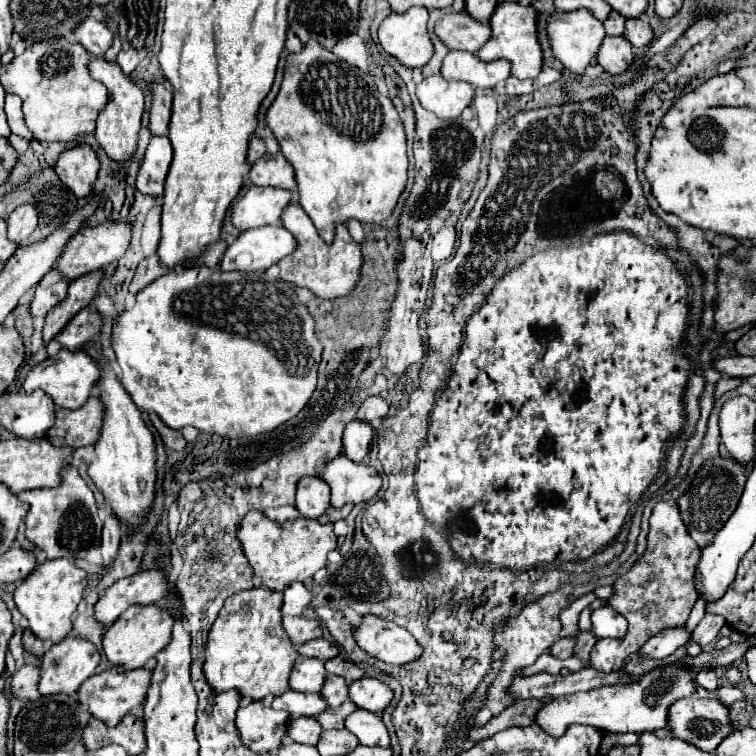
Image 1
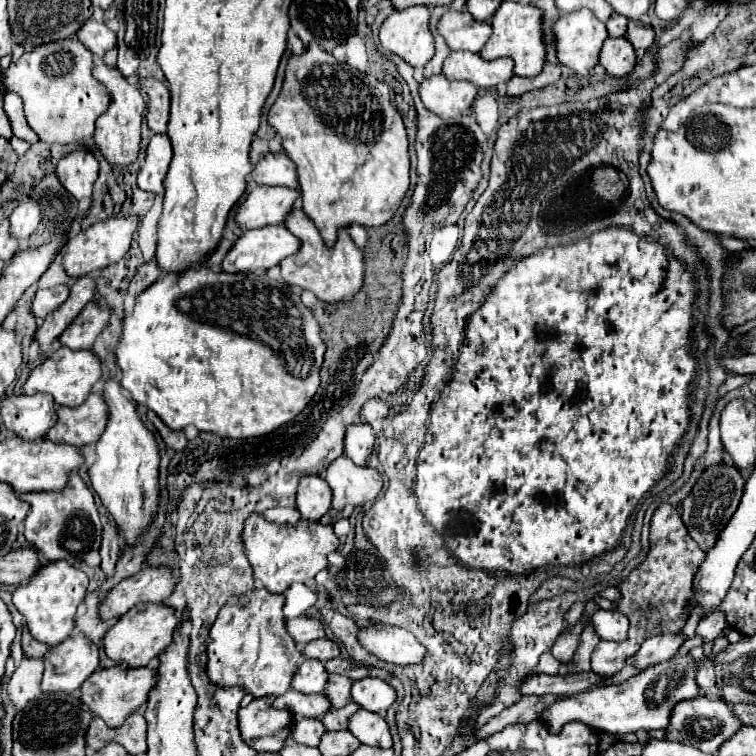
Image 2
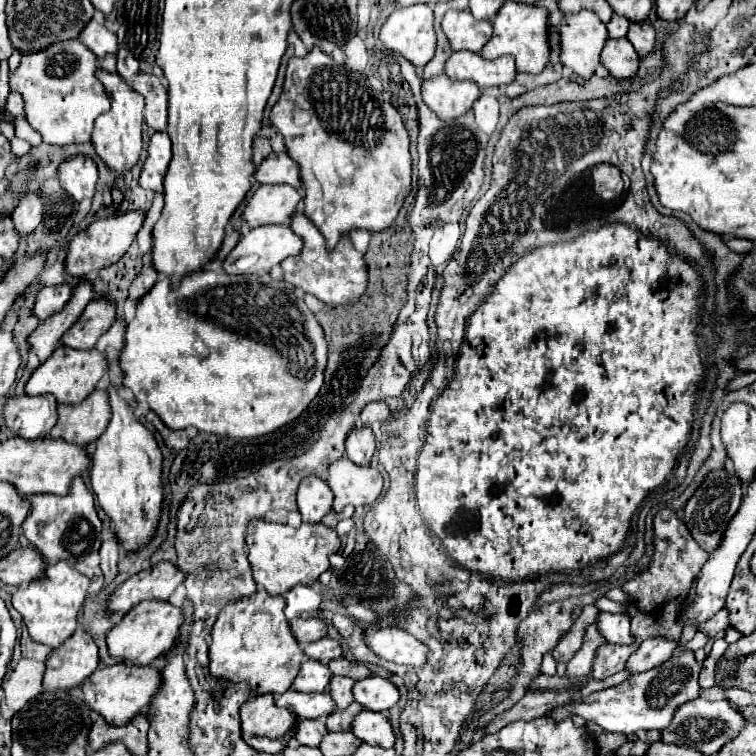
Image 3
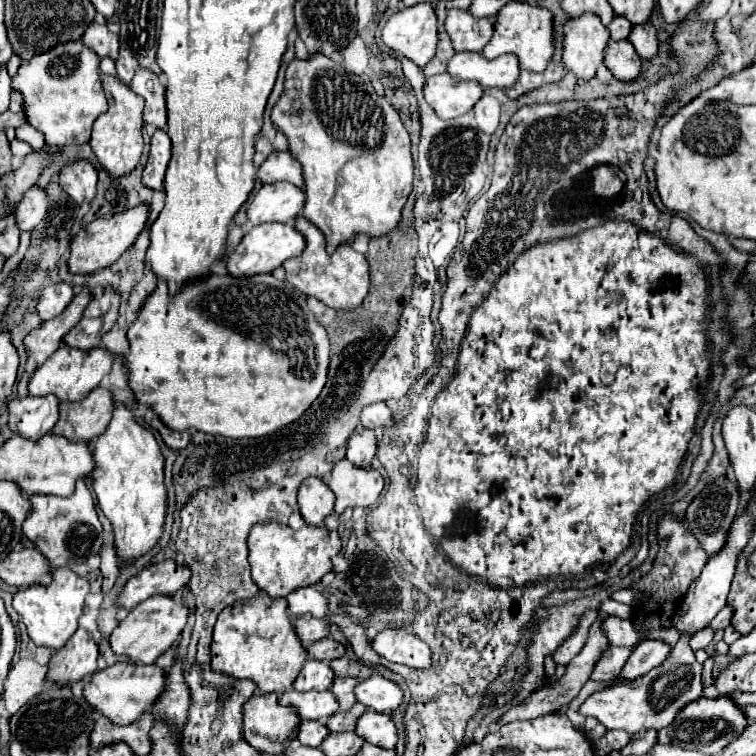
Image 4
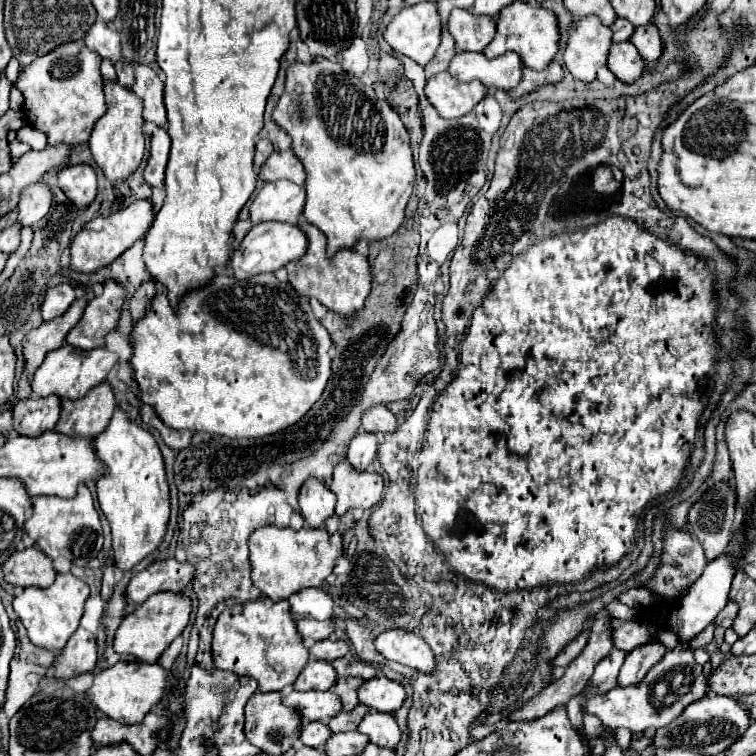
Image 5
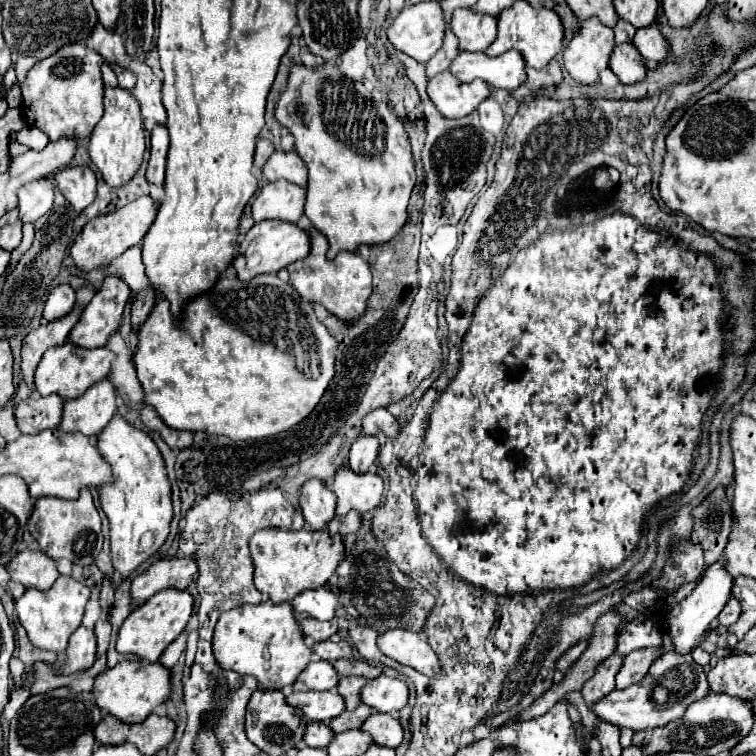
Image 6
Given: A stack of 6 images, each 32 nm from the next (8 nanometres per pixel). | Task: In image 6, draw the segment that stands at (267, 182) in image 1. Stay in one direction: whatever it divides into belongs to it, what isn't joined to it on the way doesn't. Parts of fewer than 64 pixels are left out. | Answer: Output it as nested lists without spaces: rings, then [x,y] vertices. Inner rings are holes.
[[[276,150],[276,152],[268,158],[268,162],[264,164],[262,174],[264,174],[264,178],[266,178],[268,182],[274,182],[274,180],[284,178],[284,180],[288,180],[288,182],[294,182],[294,184],[306,188],[306,178],[308,178],[306,166],[304,166],[302,158],[300,158],[294,150],[290,150],[290,152]]]

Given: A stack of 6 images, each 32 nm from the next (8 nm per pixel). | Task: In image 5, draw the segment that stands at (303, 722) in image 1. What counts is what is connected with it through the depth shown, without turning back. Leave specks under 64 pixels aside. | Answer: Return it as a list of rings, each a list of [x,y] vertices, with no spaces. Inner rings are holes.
[[[306,722],[302,724],[302,730],[300,730],[300,740],[306,744],[306,746],[312,746],[312,748],[320,748],[324,746],[324,742],[330,738],[330,730],[324,722]]]

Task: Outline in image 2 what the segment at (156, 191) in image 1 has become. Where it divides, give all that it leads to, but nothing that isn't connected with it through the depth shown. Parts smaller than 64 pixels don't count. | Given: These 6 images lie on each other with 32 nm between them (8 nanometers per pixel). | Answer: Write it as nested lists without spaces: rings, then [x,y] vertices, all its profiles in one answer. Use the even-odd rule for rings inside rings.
[[[166,134],[152,136],[148,150],[146,150],[146,162],[138,174],[138,188],[152,194],[164,194],[164,176],[168,172],[172,160],[172,146],[170,138]]]

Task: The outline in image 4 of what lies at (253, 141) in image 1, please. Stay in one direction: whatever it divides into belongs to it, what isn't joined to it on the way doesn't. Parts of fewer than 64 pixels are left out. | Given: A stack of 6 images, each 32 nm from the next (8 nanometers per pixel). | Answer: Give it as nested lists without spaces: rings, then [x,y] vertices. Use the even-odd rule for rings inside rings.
[[[258,138],[254,148],[256,148],[256,154],[254,154],[254,166],[258,168],[258,166],[268,158],[268,154],[270,154],[274,148],[272,148],[272,144],[270,144],[268,138]]]

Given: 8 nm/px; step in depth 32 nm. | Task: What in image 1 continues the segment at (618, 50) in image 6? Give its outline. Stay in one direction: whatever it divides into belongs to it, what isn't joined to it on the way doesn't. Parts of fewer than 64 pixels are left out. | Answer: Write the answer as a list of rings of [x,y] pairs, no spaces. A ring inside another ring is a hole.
[[[606,36],[596,60],[608,74],[620,74],[634,62],[634,52],[622,36]]]

